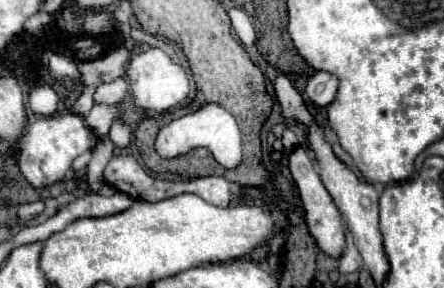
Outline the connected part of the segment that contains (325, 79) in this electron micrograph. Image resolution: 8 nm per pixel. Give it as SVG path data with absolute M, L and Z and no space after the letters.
M316 72L308 84L306 84L306 94L316 106L328 106L338 90L338 78L330 72Z

